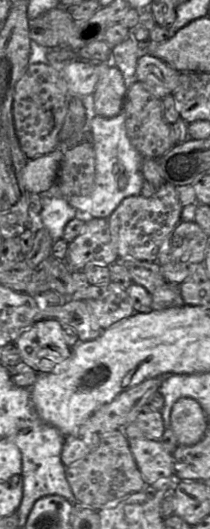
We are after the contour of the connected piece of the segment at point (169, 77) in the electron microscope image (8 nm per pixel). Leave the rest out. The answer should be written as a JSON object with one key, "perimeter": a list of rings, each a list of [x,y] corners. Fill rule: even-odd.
{"perimeter":[[[144,54],[138,58],[136,80],[161,99],[174,92],[180,74],[181,72],[156,57]]]}

